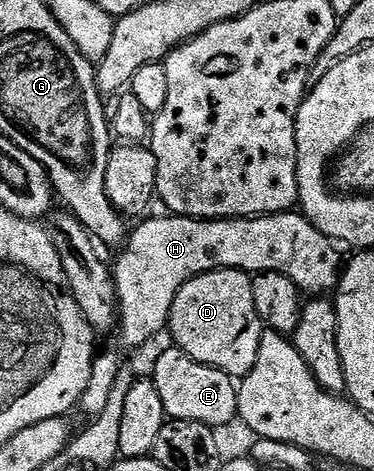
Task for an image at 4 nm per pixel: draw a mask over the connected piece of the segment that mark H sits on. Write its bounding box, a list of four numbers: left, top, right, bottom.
[112,212,343,349]

